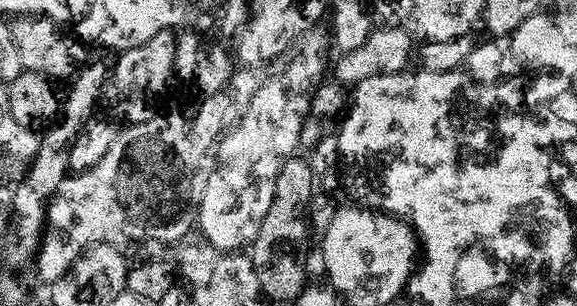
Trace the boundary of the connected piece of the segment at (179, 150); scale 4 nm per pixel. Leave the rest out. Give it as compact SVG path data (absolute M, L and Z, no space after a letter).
M254 68L235 69L224 88L201 99L202 103L195 108L194 114L181 114L178 110L171 114L155 113L142 122L119 129L108 142L108 152L104 152L92 168L67 176L46 210L46 228L42 231L42 245L36 255L39 280L43 284L55 282L64 276L64 272L68 272L68 268L88 246L100 242L119 248L145 238L160 244L181 243L187 237L185 234L195 229L200 196L204 196L204 184L208 184L219 142L241 120L244 112L248 112L248 104L252 104L252 96L256 96L264 80L263 75L258 73Z

